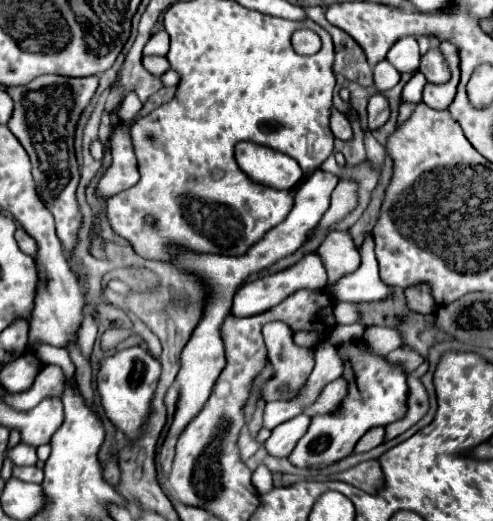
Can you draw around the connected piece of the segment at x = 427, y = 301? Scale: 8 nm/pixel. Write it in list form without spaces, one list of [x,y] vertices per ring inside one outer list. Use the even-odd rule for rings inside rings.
[[[410,286],[404,290],[404,296],[408,300],[408,306],[414,310],[414,312],[420,312],[420,314],[432,314],[436,304],[432,302],[432,296],[428,292],[428,286],[420,288],[420,286]]]

